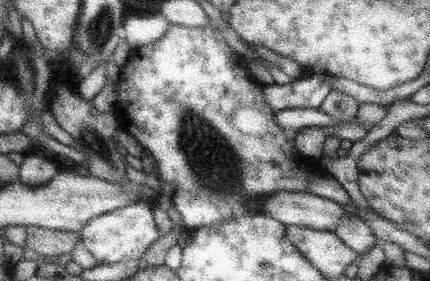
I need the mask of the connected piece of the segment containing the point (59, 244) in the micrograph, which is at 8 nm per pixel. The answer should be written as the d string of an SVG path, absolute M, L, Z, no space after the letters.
M27 226L26 253L31 257L59 256L72 254L74 247L81 242L81 232L53 230L38 226Z

